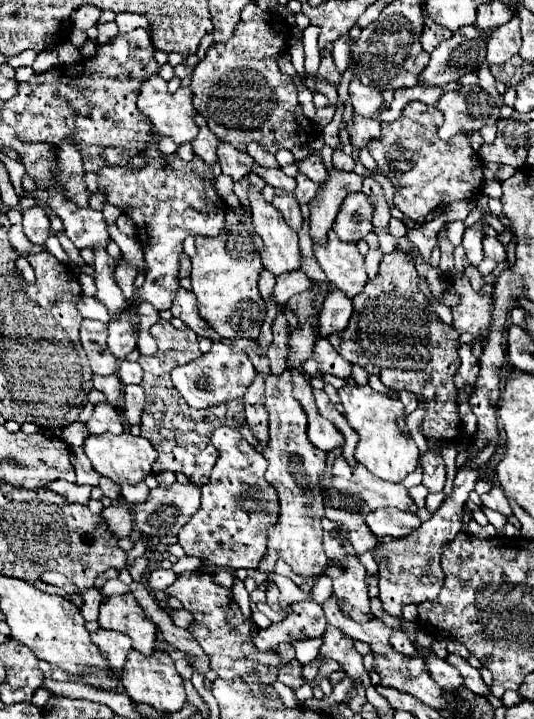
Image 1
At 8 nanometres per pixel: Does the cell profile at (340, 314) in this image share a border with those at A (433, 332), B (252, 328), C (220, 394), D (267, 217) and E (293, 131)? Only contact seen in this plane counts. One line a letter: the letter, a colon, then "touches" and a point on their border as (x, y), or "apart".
A: touches (348, 321)
B: apart
C: apart
D: apart
E: apart

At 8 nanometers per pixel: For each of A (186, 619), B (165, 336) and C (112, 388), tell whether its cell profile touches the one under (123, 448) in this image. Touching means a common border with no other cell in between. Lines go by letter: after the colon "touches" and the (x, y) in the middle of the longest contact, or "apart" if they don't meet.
A: apart
B: touches (152, 447)
C: apart

